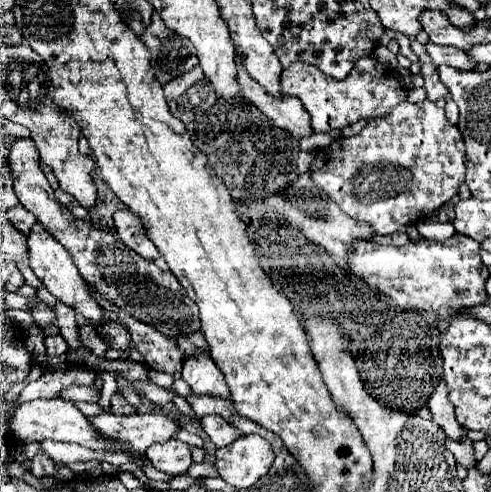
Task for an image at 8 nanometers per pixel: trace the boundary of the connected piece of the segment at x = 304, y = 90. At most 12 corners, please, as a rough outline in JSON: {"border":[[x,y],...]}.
{"border":[[373,55],[343,81],[313,65],[281,73],[313,131],[383,117],[407,99]]}

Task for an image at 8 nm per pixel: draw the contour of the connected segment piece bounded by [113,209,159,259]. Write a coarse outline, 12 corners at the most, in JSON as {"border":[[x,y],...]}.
{"border":[[129,209],[115,211],[117,235],[145,259],[159,251],[143,231],[143,223]]}

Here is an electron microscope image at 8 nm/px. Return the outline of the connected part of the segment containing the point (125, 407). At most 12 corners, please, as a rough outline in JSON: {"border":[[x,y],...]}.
{"border":[[113,395],[111,411],[131,415],[135,409],[121,395]]}

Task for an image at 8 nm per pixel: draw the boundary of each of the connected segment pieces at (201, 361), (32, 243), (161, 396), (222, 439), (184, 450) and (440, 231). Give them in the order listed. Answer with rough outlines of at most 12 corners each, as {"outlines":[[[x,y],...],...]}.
{"outlines":[[[209,353],[183,361],[193,393],[229,397],[221,369]],[[39,223],[27,235],[35,275],[57,299],[109,321],[69,251]],[[151,381],[133,383],[137,395],[145,395],[159,407],[177,395],[171,387]],[[217,415],[201,417],[201,427],[215,447],[241,435]],[[175,439],[151,445],[145,455],[167,475],[187,473],[189,445]],[[417,223],[417,231],[433,243],[455,233],[451,223]]]}

